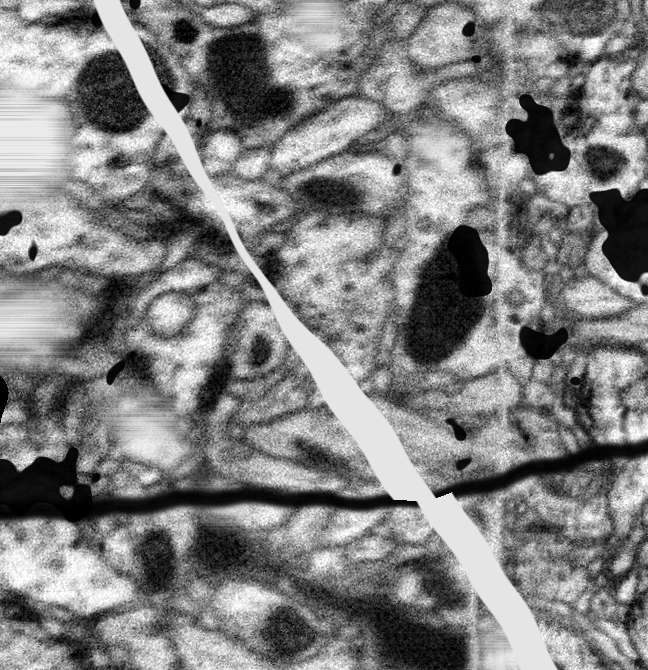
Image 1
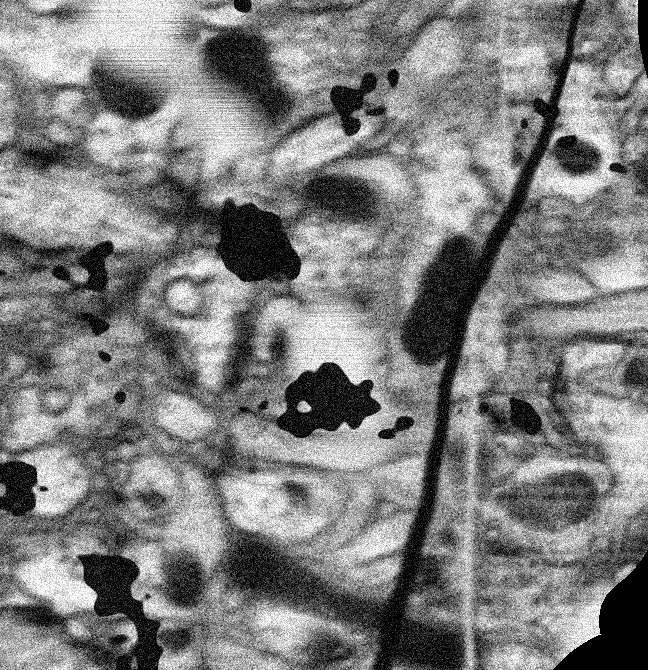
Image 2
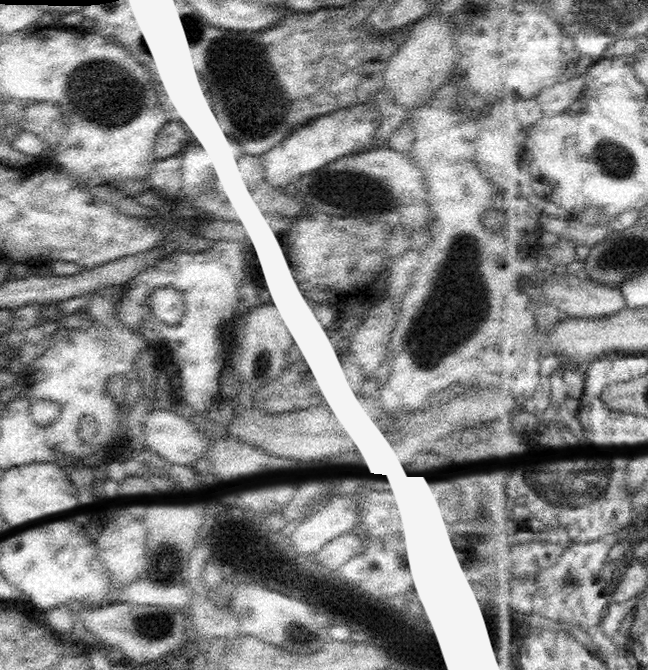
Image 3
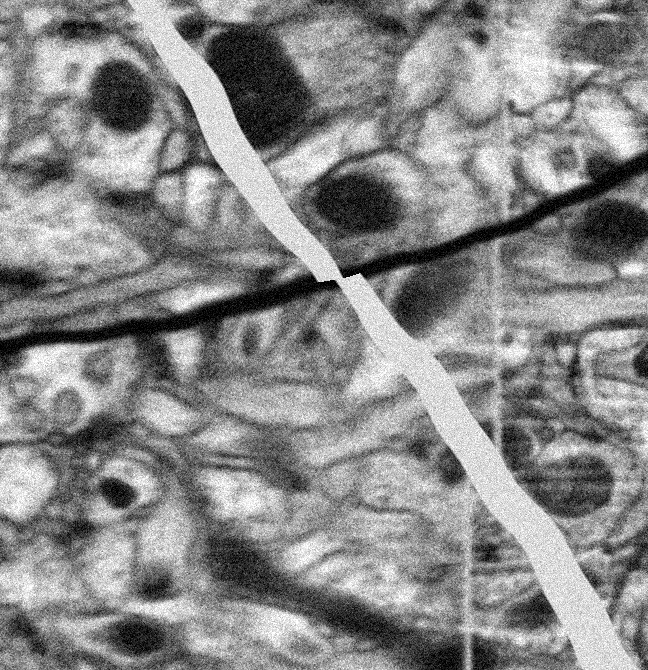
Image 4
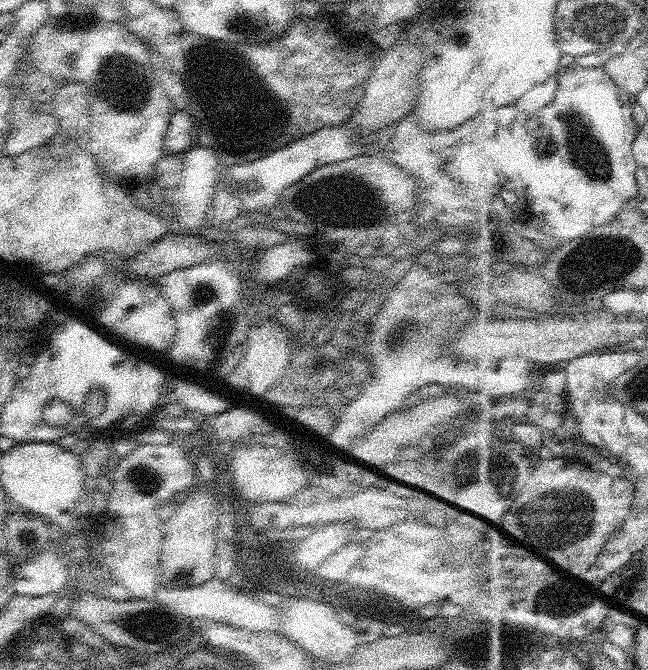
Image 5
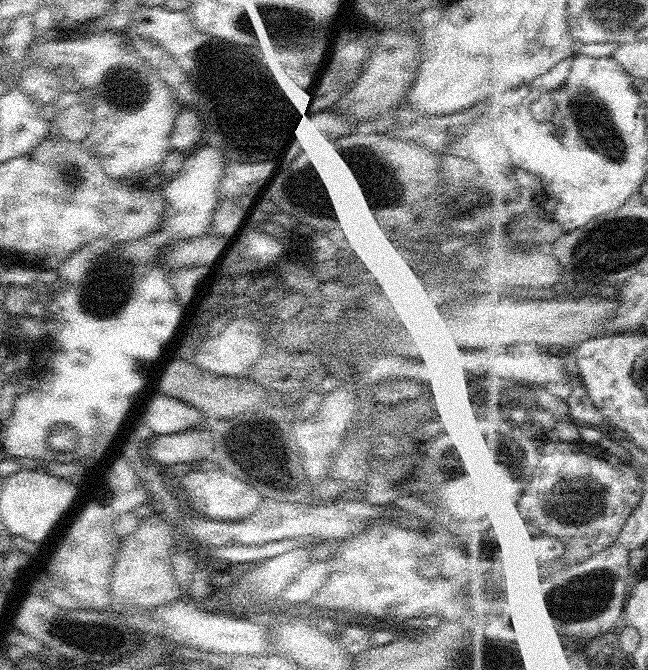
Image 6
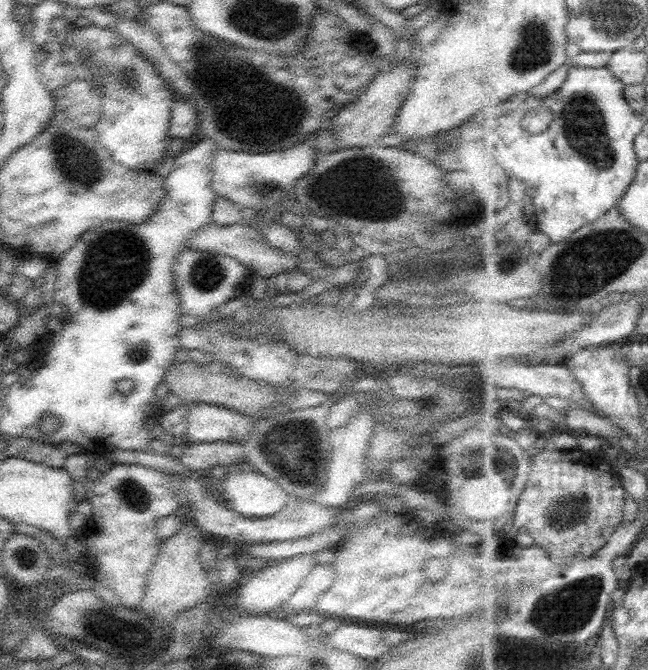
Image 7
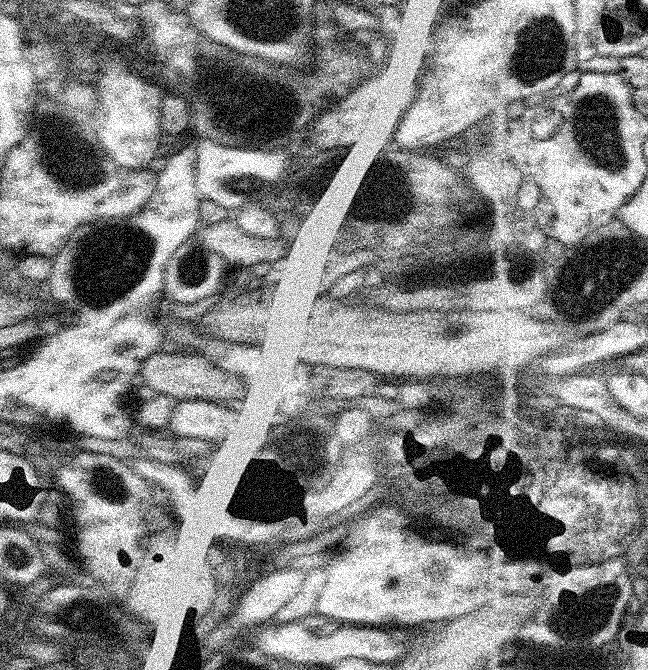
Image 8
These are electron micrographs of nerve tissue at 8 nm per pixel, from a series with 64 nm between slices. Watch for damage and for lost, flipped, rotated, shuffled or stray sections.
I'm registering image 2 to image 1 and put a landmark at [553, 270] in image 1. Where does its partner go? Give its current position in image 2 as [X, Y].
[525, 258]

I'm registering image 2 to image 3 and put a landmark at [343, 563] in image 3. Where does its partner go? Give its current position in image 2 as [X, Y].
[385, 583]

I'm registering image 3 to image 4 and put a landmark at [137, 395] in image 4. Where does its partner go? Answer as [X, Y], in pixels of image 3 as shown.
[152, 420]

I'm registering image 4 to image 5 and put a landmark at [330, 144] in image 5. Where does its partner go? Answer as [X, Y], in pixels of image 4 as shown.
[356, 134]

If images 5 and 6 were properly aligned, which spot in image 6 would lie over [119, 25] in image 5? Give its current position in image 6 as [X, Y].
[118, 32]

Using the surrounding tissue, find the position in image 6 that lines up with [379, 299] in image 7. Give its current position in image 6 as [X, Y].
[353, 300]

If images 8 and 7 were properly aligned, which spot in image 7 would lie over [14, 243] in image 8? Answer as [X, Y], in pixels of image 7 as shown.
[17, 244]

